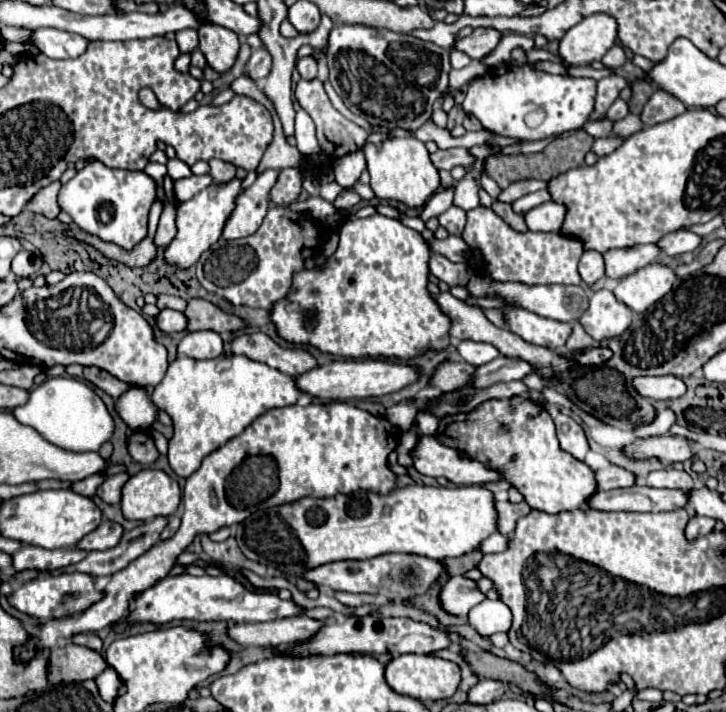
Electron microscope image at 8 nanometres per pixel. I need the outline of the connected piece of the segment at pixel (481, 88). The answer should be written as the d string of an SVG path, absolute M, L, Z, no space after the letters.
M505 64L487 70L485 76L477 78L475 84L469 86L463 100L463 110L467 116L475 116L489 132L519 138L523 142L535 142L553 134L581 128L587 122L587 116L593 112L595 94L597 80L593 78L553 76L535 70L531 64Z

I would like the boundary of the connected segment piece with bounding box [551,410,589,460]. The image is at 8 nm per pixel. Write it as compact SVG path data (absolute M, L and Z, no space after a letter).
M559 410L551 412L551 416L553 416L553 422L557 424L557 438L561 448L569 452L573 458L585 460L585 454L589 452L589 444L583 428L571 416L565 416Z

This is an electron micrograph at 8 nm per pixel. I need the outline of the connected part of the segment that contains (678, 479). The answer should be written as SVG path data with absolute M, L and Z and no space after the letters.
M663 468L663 470L655 470L647 476L647 486L653 486L653 488L679 488L679 490L687 492L695 484L693 484L691 476L685 470Z

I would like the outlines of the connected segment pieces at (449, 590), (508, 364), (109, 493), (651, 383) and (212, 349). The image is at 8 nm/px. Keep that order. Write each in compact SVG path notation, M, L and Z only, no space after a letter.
M451 576L439 592L441 608L451 616L467 616L481 600L485 600L485 596L477 590L475 582L463 576Z
M499 356L489 364L477 366L477 374L473 374L471 386L475 388L489 388L497 382L511 382L511 380L523 380L529 372L535 372L531 364L517 360L517 358L505 358Z
M121 472L121 474L115 474L111 478L107 478L99 488L97 488L97 496L107 502L107 504L113 504L117 506L121 502L121 488L123 484L129 480L129 474Z
M647 376L635 378L633 388L651 400L673 400L685 394L687 386L679 376Z
M199 330L199 332L187 332L181 342L177 344L179 356L189 356L195 360L207 360L217 358L223 354L223 340L213 330Z

